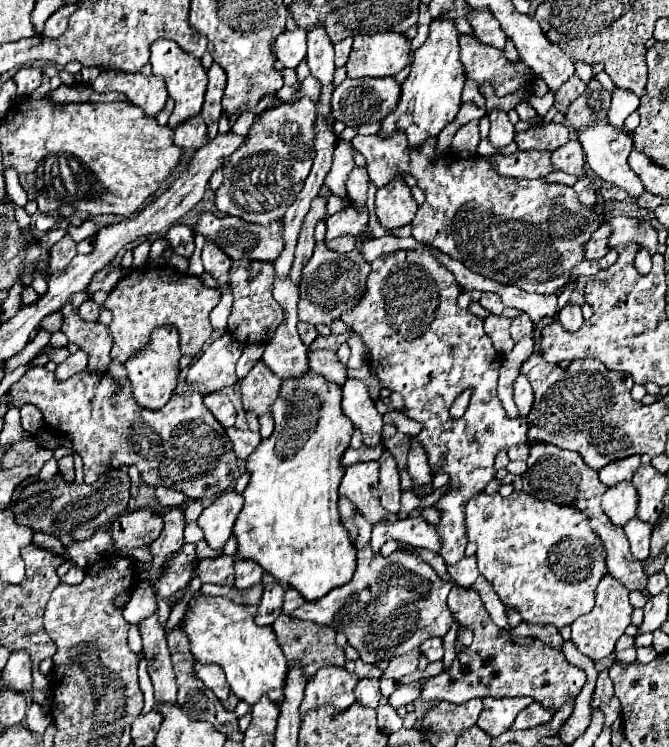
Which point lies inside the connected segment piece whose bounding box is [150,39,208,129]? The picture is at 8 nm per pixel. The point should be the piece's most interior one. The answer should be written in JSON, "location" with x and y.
{"location":[186,80]}

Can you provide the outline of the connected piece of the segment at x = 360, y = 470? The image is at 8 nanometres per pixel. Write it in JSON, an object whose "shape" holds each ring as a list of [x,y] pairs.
{"shape":[[[378,461],[350,465],[340,483],[340,495],[348,497],[370,525],[380,519],[398,521],[398,515],[388,513],[378,501],[378,467]]]}

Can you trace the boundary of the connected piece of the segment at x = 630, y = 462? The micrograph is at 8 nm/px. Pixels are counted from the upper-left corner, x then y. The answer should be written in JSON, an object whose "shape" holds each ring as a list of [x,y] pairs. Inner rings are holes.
{"shape":[[[634,455],[634,457],[626,457],[626,459],[618,459],[618,461],[612,461],[608,465],[604,465],[598,473],[600,473],[600,481],[606,483],[608,487],[620,483],[620,481],[630,481],[634,471],[638,469],[640,465],[640,455]]]}

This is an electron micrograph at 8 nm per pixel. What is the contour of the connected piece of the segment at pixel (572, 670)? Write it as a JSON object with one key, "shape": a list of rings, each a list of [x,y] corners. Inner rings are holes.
{"shape":[[[454,587],[448,595],[448,607],[452,615],[474,631],[474,641],[460,653],[452,667],[426,679],[418,679],[420,683],[420,699],[422,701],[448,701],[448,703],[466,703],[474,697],[520,697],[530,695],[544,707],[560,709],[566,699],[576,697],[586,683],[586,675],[582,669],[570,665],[560,651],[554,651],[542,641],[534,641],[532,645],[518,645],[512,641],[504,641],[500,637],[500,629],[490,619],[488,611],[480,595],[466,587]]]}

